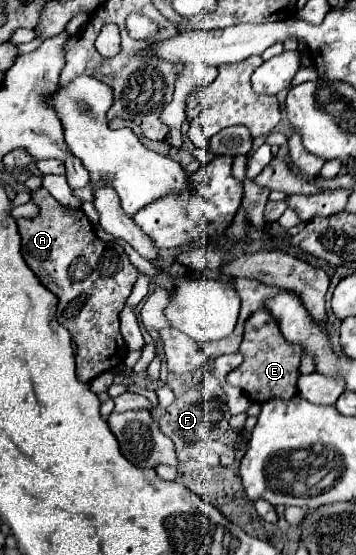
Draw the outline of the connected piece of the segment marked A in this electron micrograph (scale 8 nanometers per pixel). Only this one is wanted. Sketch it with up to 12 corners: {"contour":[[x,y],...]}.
{"contour":[[33,191],[21,253],[59,297],[77,379],[123,363],[139,271],[81,209]]}

